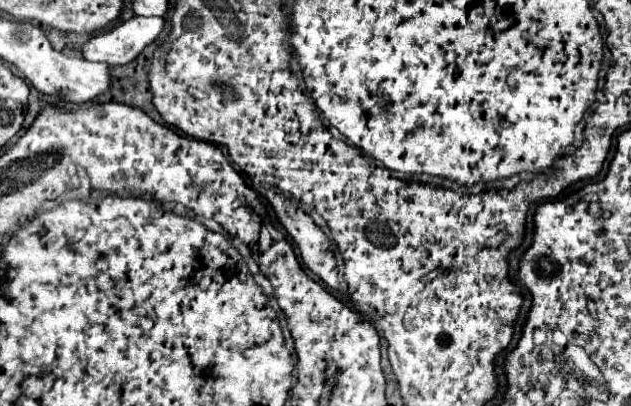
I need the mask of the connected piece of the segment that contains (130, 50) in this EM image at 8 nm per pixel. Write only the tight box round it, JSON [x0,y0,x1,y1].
[81,16,163,66]

